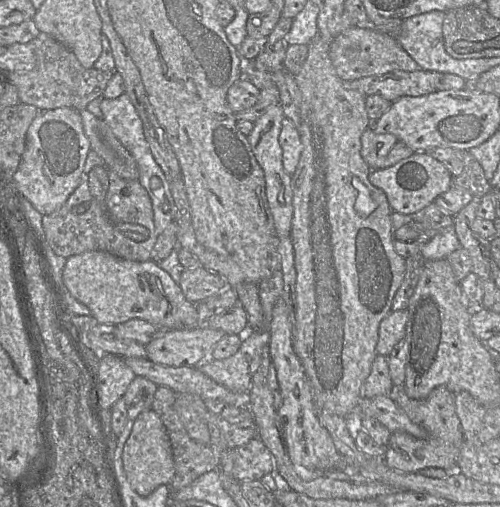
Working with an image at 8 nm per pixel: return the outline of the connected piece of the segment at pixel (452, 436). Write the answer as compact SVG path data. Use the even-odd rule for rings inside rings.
M403 386L395 387L389 395L407 414L412 422L421 425L428 432L426 439L418 439L405 432L394 432L389 439L383 461L388 467L406 473L419 473L420 470L437 467L456 471L457 459L464 442L460 419L456 412L454 394L445 386L435 388L425 399L410 398Z

